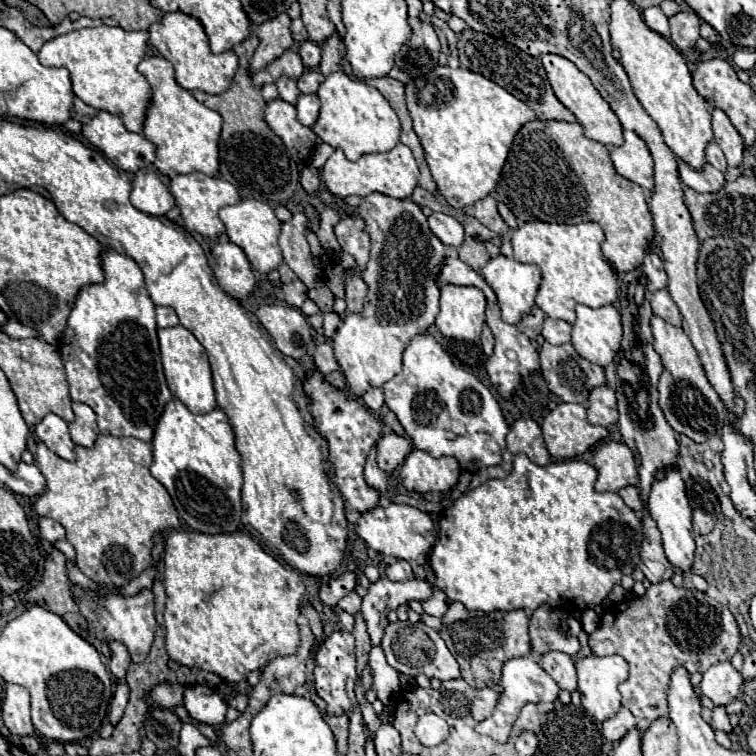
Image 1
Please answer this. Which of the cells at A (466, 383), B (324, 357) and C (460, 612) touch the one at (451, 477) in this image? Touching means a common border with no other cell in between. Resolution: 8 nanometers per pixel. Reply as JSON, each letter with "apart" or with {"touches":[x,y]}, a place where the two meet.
{"A":{"touches":[440,456]},"B":"apart","C":"apart"}

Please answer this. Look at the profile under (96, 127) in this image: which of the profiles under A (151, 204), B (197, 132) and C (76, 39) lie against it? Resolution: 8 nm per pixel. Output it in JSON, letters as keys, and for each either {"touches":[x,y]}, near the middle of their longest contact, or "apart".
{"A":{"touches":[142,168]},"B":{"touches":[153,144]},"C":{"touches":[121,120]}}

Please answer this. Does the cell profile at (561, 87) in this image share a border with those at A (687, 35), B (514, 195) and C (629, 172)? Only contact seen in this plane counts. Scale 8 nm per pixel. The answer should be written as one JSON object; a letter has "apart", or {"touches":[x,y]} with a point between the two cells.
{"A":"apart","B":{"touches":[591,138]},"C":{"touches":[621,143]}}

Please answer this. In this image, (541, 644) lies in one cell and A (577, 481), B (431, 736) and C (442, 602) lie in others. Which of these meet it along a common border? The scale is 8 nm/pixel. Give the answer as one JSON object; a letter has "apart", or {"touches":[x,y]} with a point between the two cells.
{"A":{"touches":[550,606]},"B":"apart","C":"apart"}

